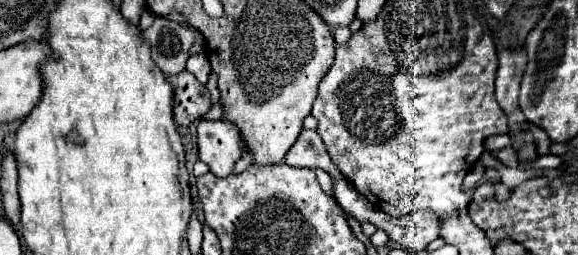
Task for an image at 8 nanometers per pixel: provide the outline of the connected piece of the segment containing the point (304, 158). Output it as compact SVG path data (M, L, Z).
M303 130L299 134L297 142L291 146L289 154L285 156L285 162L289 166L295 166L295 168L309 168L309 170L321 168L333 180L343 178L341 172L337 170L337 166L333 166L329 154L325 150L325 144L323 144L323 140L319 138L319 134L315 130Z

